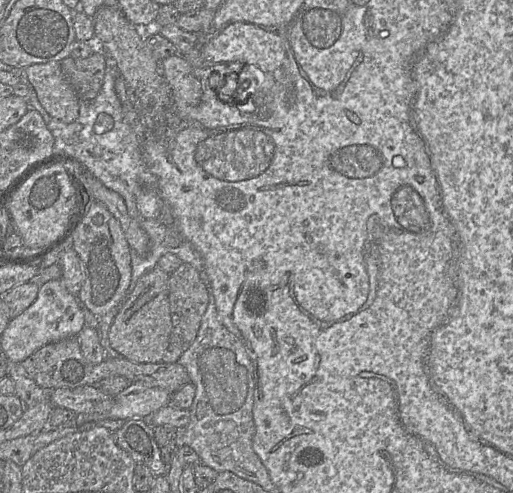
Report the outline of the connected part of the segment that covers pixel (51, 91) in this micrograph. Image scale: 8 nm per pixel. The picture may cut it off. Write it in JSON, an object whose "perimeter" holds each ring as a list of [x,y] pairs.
{"perimeter":[[[60,62],[32,64],[24,69],[25,81],[31,85],[48,115],[63,123],[74,122],[79,115],[80,100],[64,76]]]}

